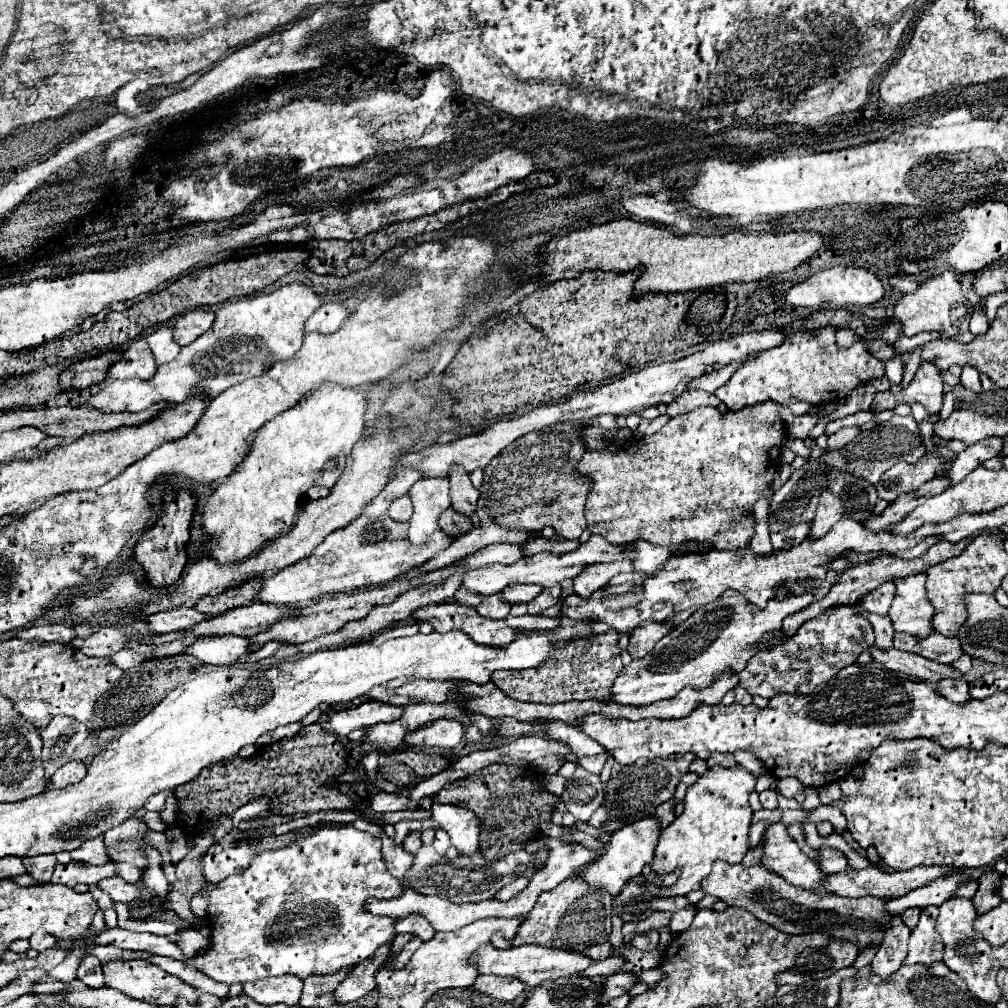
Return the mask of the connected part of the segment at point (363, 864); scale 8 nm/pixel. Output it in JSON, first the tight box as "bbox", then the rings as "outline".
{"bbox":[184,826,404,986],"outline":[[[346,826],[322,828],[284,848],[260,852],[242,874],[228,876],[210,890],[207,915],[202,919],[210,924],[212,944],[206,954],[184,960],[184,966],[196,968],[208,978],[230,986],[280,974],[294,974],[300,980],[306,980],[306,976],[312,974],[330,976],[342,968],[360,964],[372,956],[376,948],[394,942],[394,926],[398,922],[390,916],[374,916],[372,912],[366,912],[366,900],[392,900],[404,892],[398,880],[394,880],[386,870],[380,848],[380,838],[356,830],[354,826]]]}

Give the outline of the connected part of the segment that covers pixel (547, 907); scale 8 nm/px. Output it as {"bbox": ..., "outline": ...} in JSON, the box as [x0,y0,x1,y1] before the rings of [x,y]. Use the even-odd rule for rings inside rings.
{"bbox":[512,874,612,952],"outline":[[[574,874],[558,884],[550,892],[542,892],[530,916],[520,924],[512,946],[538,944],[548,948],[562,948],[584,952],[588,946],[606,942],[612,930],[610,924],[610,902],[612,896],[602,888],[590,888],[582,880],[574,880]]]}

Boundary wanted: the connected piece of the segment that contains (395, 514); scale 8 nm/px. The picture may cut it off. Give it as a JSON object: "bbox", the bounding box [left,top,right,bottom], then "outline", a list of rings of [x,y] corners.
{"bbox":[388,496,412,522],"outline":[[[408,496],[396,498],[396,500],[390,504],[388,516],[392,516],[392,520],[406,522],[406,520],[412,516],[412,502],[410,502],[410,498],[408,498]]]}

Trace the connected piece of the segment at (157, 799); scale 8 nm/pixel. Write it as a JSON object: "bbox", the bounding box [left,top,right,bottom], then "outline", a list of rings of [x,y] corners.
{"bbox":[144,792,166,812],"outline":[[[158,792],[158,794],[150,796],[150,800],[146,800],[144,808],[146,810],[154,810],[154,812],[162,812],[164,810],[164,804],[166,804],[166,794],[164,792]]]}

